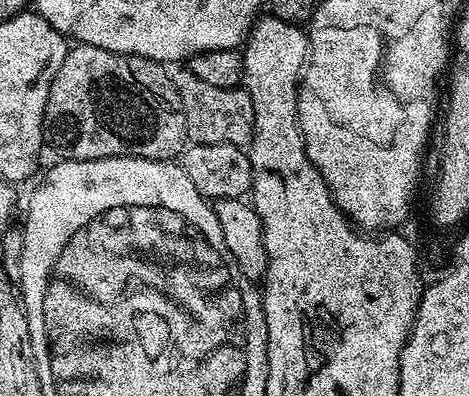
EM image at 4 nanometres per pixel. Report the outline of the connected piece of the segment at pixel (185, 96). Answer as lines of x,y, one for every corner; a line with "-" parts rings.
187,67
176,69
179,70
174,70
173,80
185,115
188,142
197,145
225,143
240,147
250,146
253,135
253,99
247,90
242,87
213,87
212,84
197,78

